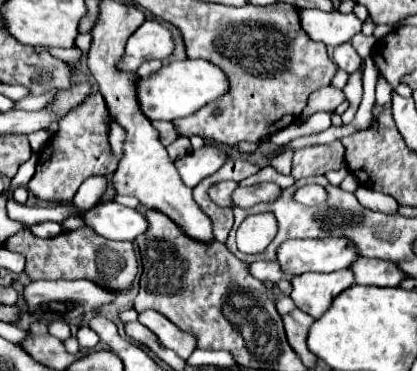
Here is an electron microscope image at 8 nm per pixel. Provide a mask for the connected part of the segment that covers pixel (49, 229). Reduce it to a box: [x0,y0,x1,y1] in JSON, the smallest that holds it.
[29,221,63,237]

